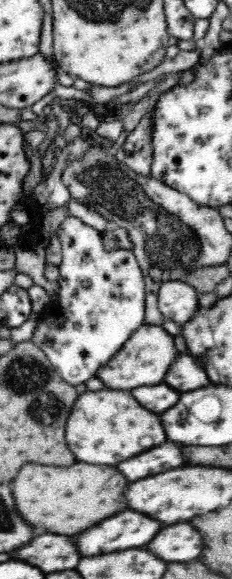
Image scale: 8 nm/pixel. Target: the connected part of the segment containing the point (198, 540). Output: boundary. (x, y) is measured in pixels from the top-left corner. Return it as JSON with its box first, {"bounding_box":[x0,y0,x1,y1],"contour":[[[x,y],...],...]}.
{"bounding_box":[148,522,202,562],"contour":[[[188,522],[166,526],[154,536],[148,548],[166,562],[188,562],[202,554],[202,534]]]}

